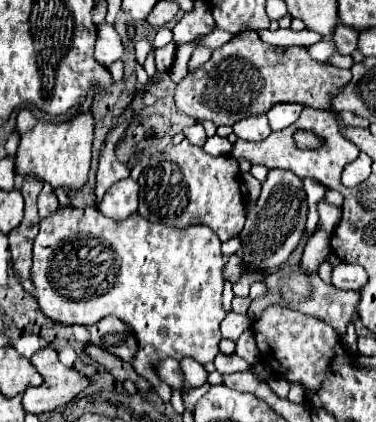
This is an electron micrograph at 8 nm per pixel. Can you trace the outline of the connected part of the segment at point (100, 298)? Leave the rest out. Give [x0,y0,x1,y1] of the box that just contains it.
[31,207,225,403]

